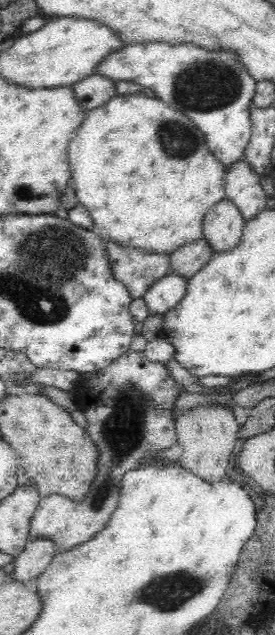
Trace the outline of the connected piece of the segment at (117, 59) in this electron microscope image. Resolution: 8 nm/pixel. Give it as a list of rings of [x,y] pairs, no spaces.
[[[149,42],[125,44],[121,50],[109,53],[96,67],[93,74],[109,78],[113,83],[131,81],[139,85],[141,89],[145,87],[151,89],[155,97],[189,117],[203,132],[209,151],[216,156],[217,162],[223,164],[225,171],[230,165],[243,160],[251,135],[249,103],[253,99],[256,80],[252,78],[234,52],[212,52],[206,48],[198,48],[194,44]]]

